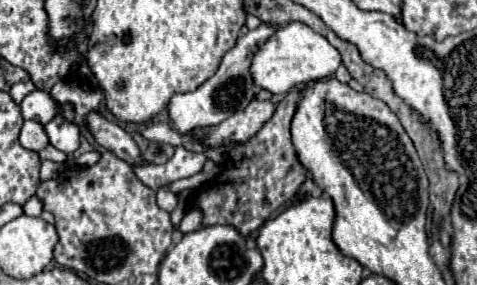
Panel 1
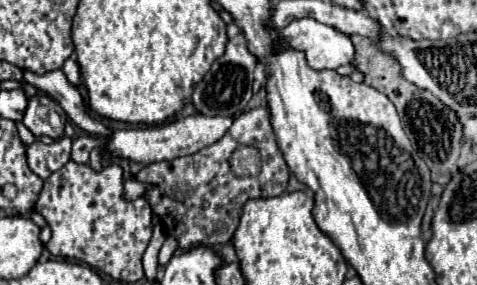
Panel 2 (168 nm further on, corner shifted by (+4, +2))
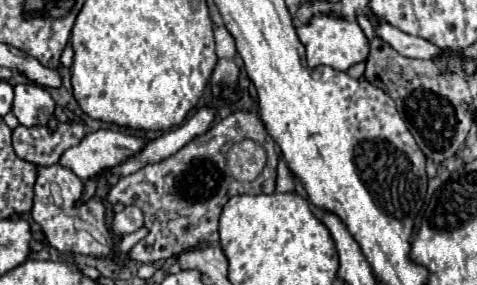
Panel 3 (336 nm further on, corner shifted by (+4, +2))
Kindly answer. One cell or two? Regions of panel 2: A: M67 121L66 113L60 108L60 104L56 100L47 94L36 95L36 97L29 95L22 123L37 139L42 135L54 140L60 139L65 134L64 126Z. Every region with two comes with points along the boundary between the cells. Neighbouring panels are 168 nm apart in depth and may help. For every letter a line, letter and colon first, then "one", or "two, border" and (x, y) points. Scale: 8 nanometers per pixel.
A: one

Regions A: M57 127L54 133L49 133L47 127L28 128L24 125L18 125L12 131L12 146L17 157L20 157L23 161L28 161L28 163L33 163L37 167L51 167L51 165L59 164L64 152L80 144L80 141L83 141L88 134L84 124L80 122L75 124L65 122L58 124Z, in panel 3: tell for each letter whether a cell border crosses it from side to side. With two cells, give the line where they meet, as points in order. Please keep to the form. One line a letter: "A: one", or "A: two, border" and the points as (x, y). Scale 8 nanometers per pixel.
A: one

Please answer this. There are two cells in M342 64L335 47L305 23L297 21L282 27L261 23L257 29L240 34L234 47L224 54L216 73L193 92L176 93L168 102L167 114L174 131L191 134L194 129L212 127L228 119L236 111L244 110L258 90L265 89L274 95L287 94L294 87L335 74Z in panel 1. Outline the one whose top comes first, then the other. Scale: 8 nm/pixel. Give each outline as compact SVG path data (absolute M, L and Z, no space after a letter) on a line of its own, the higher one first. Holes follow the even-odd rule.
M294 21L276 28L276 32L258 48L250 64L250 74L258 90L265 89L278 95L333 75L340 64L339 51L323 35L315 33L305 23Z
M261 23L257 29L240 34L234 47L224 54L216 73L209 77L193 92L176 93L168 102L167 114L174 131L180 134L191 134L194 129L212 127L228 119L236 111L244 110L254 99L258 89L254 86L250 64L253 55L273 33L275 24Z

